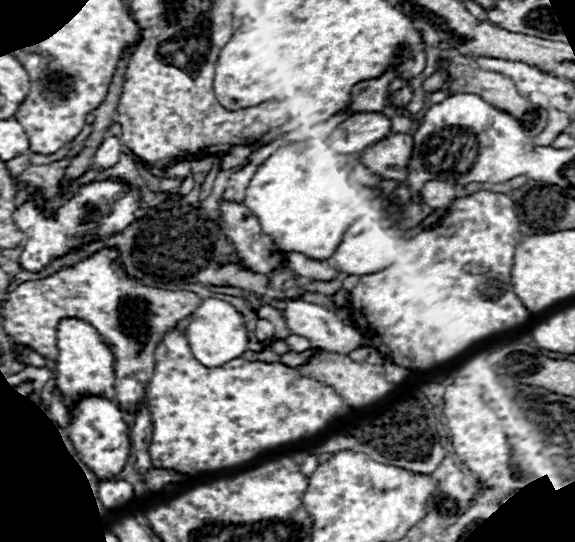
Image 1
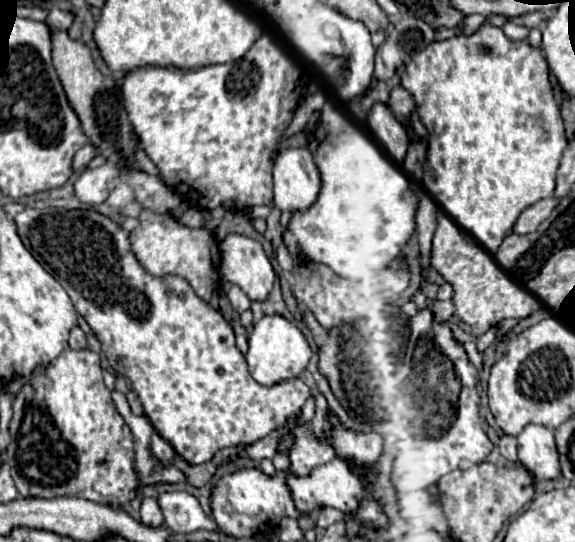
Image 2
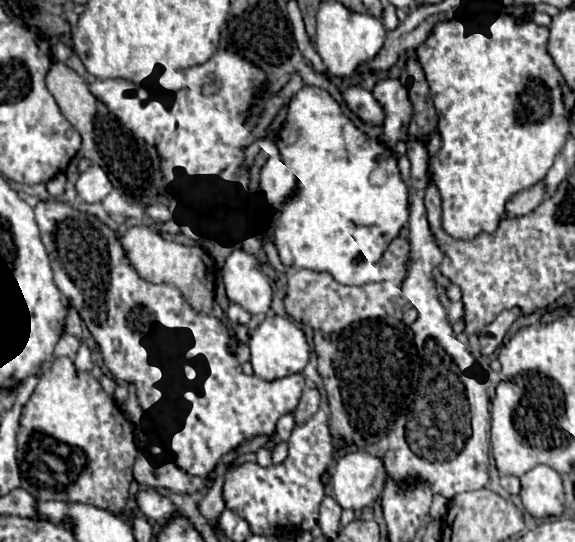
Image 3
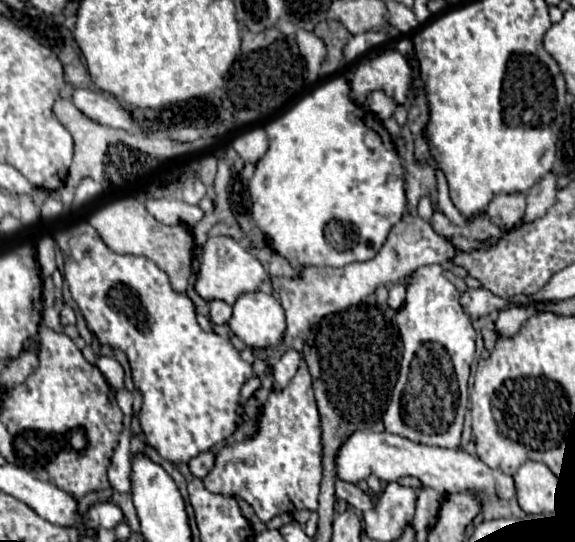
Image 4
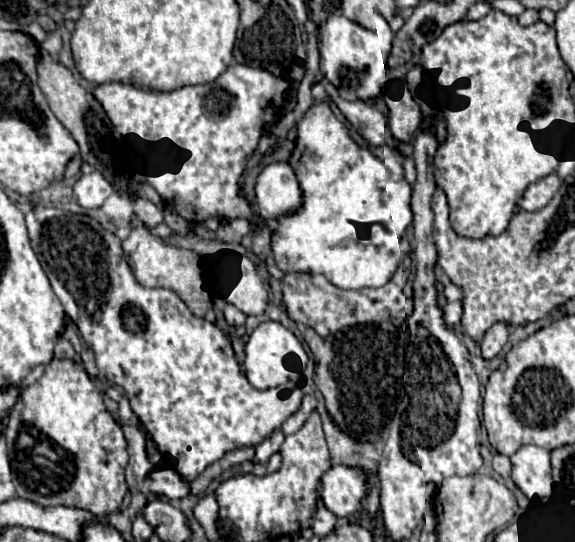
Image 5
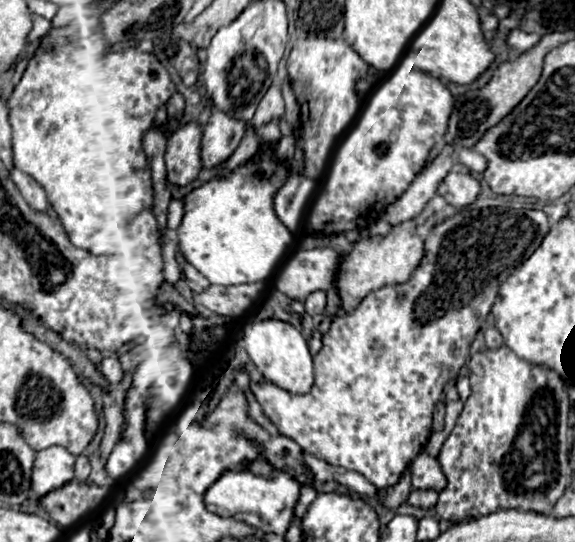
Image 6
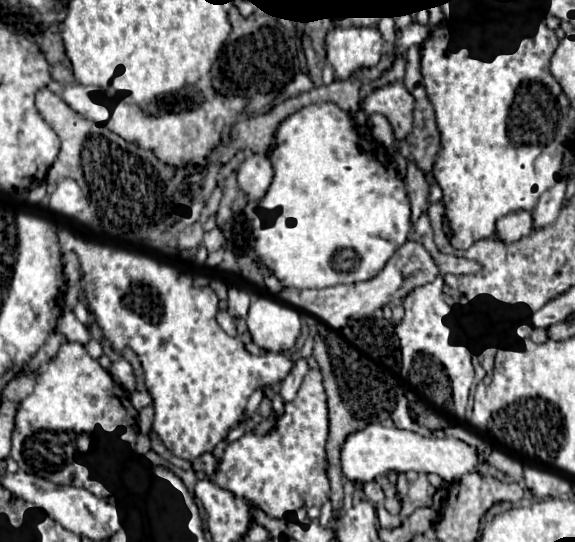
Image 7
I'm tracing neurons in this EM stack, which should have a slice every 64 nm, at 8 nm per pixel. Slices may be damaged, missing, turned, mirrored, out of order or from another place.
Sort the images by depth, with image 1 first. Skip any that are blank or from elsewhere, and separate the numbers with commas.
1, 6, 2, 5, 3, 7, 4

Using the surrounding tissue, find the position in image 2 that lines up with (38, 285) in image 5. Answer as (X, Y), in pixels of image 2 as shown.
(41, 280)

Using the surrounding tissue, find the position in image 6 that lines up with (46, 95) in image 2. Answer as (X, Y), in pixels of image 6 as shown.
(536, 111)

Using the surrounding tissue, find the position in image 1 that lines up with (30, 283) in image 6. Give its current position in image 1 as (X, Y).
(160, 34)

